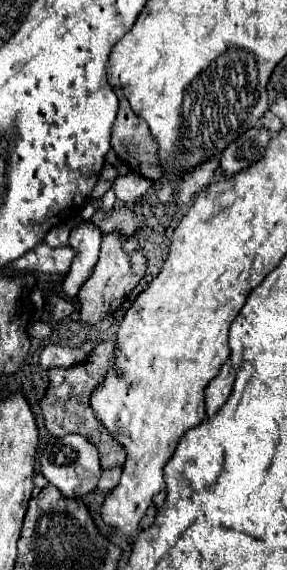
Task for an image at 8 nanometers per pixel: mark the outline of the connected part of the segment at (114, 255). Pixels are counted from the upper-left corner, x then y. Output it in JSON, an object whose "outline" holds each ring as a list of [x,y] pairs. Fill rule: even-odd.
{"outline":[[[112,231],[108,235],[102,237],[102,249],[100,249],[100,259],[92,269],[92,275],[86,279],[86,283],[82,285],[80,293],[78,293],[78,301],[80,301],[80,319],[86,323],[98,323],[102,319],[106,319],[110,315],[110,311],[114,311],[116,307],[122,305],[122,301],[126,299],[126,295],[140,283],[140,279],[146,275],[146,267],[148,267],[148,259],[146,259],[146,251],[144,247],[134,249],[132,253],[126,253],[124,247],[124,237],[118,231]]]}

